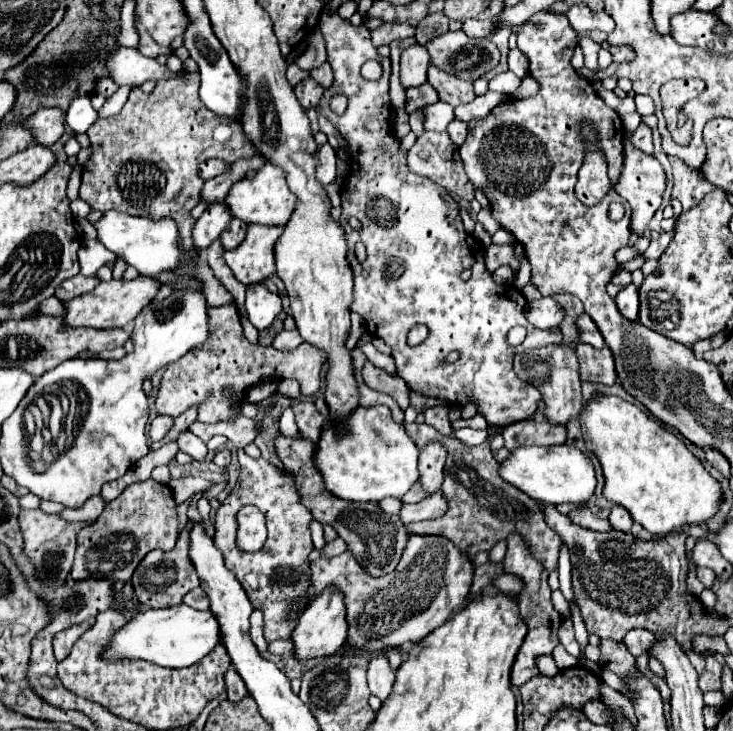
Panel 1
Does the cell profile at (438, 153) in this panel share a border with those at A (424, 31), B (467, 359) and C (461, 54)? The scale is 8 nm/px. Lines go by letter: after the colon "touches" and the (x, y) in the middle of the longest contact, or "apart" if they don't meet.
A: apart
B: touches (430, 179)
C: apart

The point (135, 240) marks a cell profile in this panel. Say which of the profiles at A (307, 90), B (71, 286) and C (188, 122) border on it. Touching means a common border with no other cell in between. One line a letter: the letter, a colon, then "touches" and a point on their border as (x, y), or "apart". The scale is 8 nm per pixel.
A: apart
B: apart
C: touches (154, 220)

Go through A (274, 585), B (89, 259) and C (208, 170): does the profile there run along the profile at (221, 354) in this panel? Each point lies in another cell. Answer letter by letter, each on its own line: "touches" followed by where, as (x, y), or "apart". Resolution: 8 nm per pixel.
A: touches (228, 401)
B: apart
C: apart

